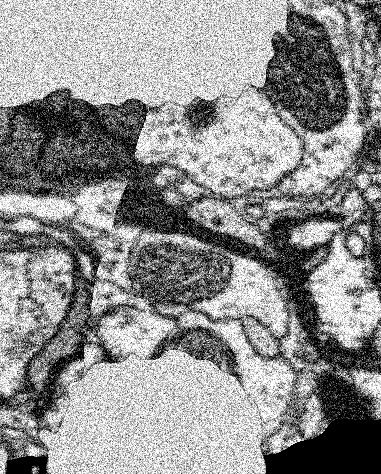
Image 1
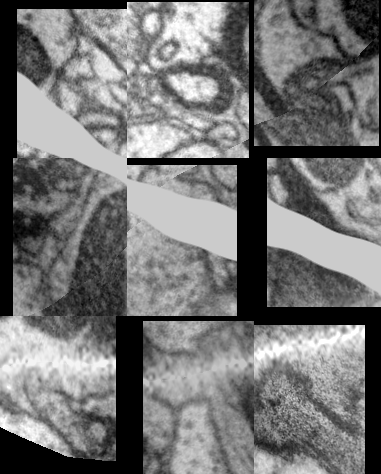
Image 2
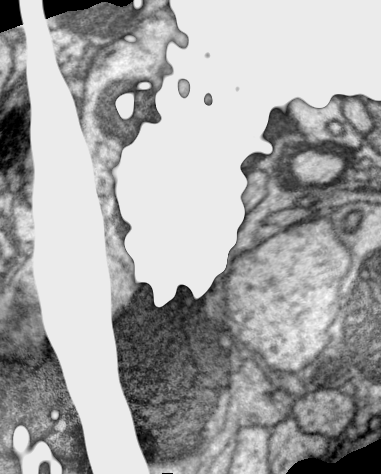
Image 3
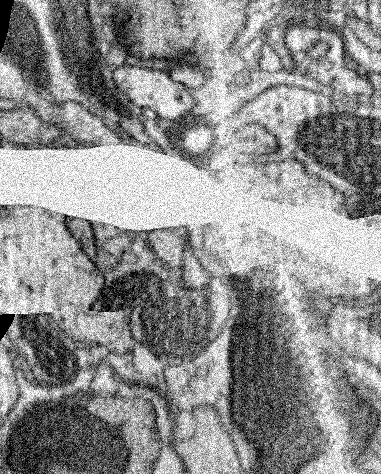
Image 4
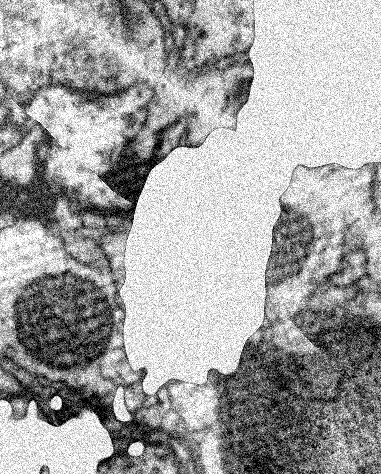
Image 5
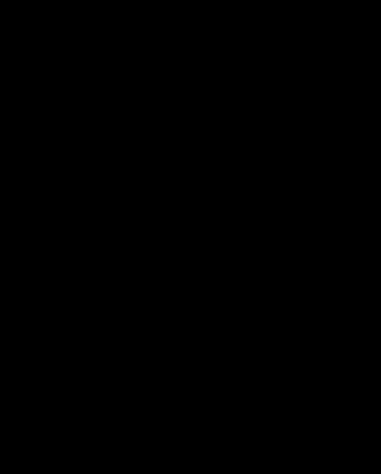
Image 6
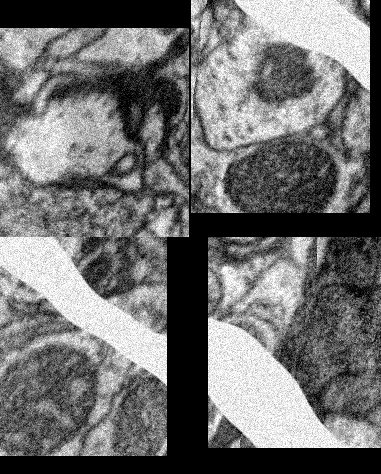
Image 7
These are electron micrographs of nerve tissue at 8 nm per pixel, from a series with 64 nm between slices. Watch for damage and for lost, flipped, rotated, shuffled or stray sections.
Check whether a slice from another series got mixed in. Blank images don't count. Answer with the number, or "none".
none

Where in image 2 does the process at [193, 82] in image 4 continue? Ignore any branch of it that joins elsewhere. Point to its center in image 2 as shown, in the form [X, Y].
[150, 25]

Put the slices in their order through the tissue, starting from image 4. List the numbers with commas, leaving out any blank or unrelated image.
4, 3, 2, 1, 7, 5

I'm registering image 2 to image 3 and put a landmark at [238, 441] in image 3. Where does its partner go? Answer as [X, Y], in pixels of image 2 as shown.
[212, 417]

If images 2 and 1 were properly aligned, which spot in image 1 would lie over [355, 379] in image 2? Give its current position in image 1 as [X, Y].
[2, 134]

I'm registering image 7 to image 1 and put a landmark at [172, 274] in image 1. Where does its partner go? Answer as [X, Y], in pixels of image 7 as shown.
[152, 406]

